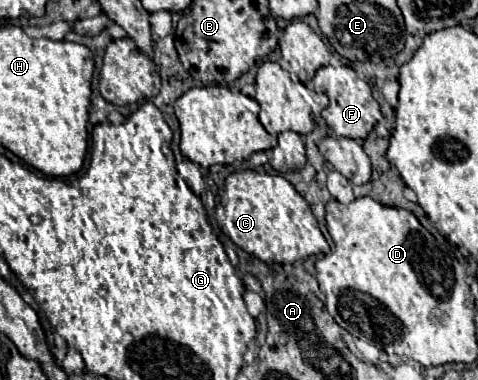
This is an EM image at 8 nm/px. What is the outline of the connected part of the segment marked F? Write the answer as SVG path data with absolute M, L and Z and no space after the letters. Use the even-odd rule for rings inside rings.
M322 66L316 70L312 84L314 84L316 92L324 92L330 98L330 104L322 110L322 116L334 136L364 140L368 136L368 132L374 128L374 124L382 118L380 106L372 98L372 90L370 90L368 82L360 80L350 66L336 66L336 68Z

